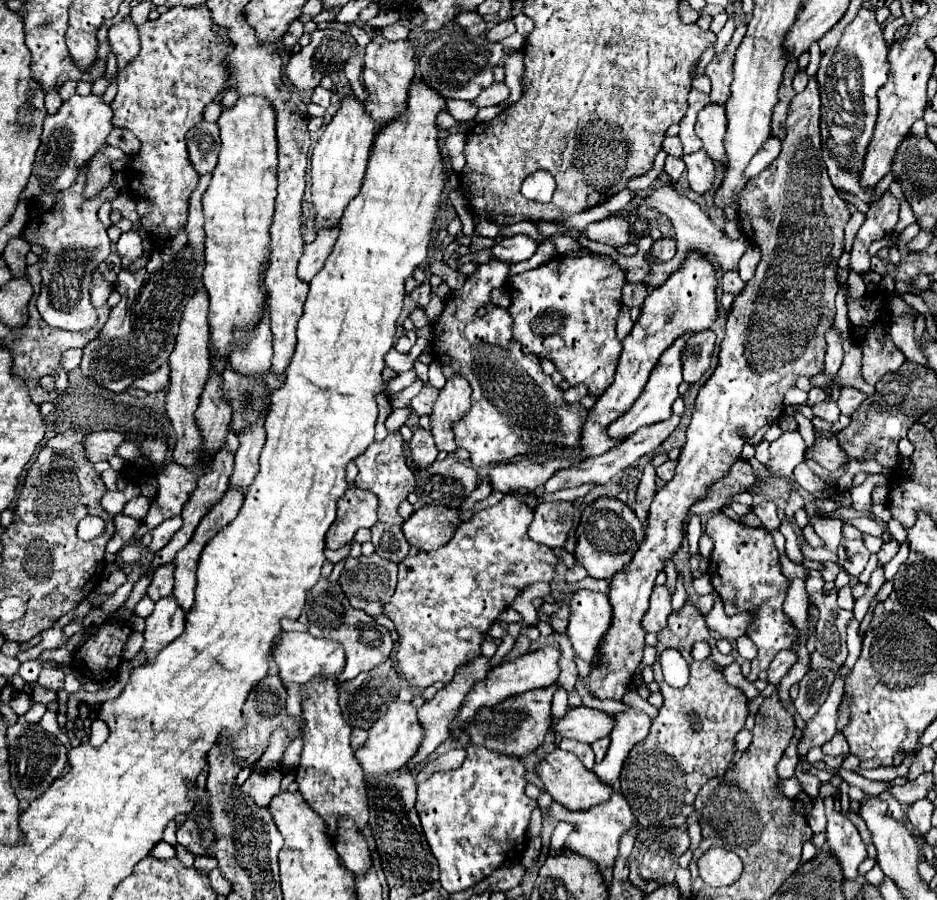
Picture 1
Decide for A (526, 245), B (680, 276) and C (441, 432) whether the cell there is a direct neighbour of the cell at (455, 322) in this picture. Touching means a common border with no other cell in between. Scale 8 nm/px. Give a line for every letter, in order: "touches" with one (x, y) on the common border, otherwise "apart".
A: touches (503, 261)
B: touches (582, 429)
C: touches (467, 409)

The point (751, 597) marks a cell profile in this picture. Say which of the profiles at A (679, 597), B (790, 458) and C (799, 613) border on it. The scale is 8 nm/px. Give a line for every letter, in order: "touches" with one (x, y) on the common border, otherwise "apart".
A: apart
B: apart
C: touches (783, 609)

